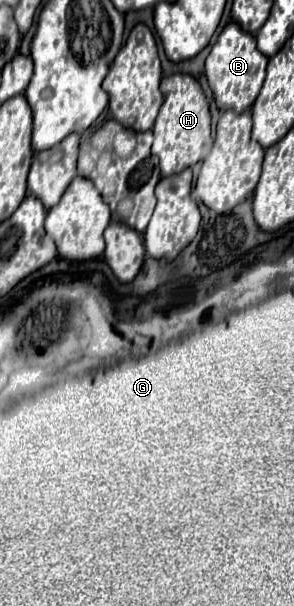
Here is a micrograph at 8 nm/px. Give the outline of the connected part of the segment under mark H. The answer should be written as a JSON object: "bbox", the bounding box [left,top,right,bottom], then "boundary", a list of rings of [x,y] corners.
{"bbox":[151,74,213,176],"boundary":[[[173,74],[173,76],[163,78],[161,92],[165,94],[165,102],[163,102],[159,116],[155,120],[155,126],[153,126],[155,142],[153,142],[151,152],[159,158],[161,176],[171,176],[171,174],[179,174],[185,168],[197,164],[199,160],[203,160],[209,154],[211,144],[213,144],[213,140],[211,140],[211,114],[209,114],[209,104],[207,104],[203,90],[201,90],[201,84],[191,74]]]}

